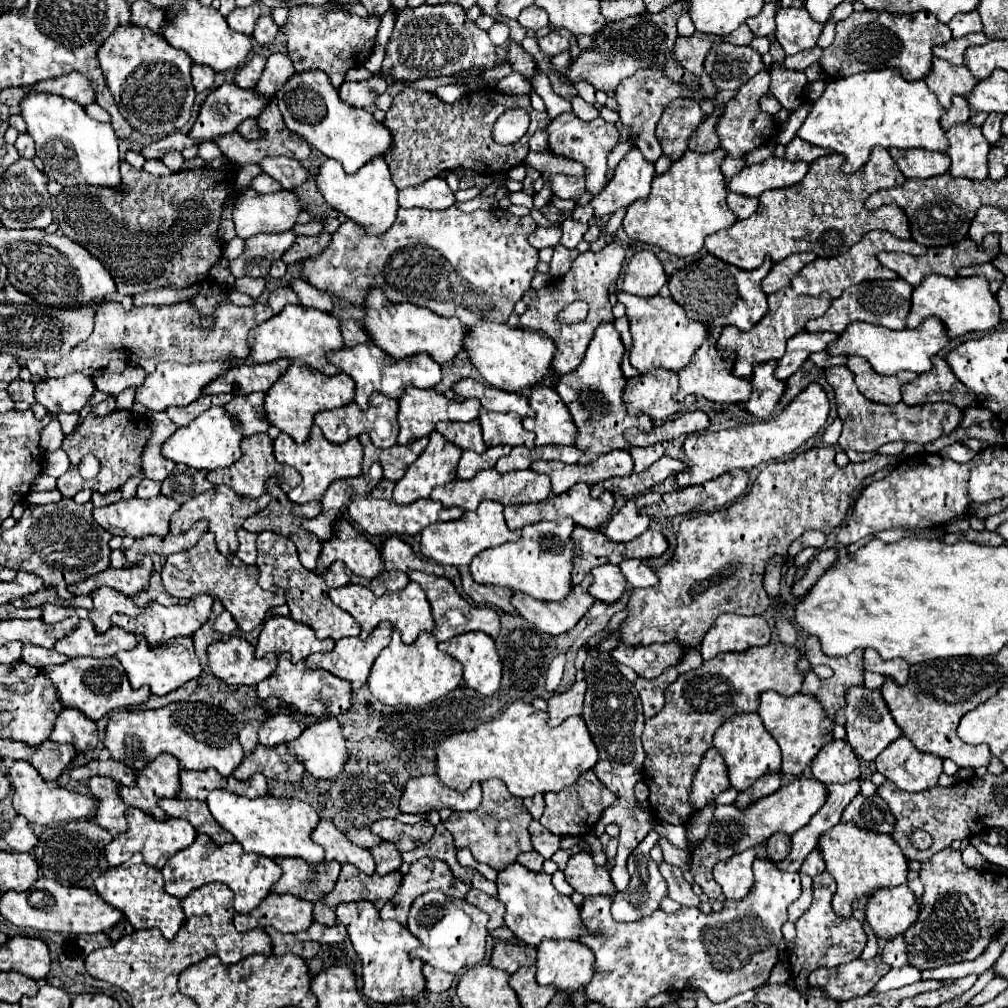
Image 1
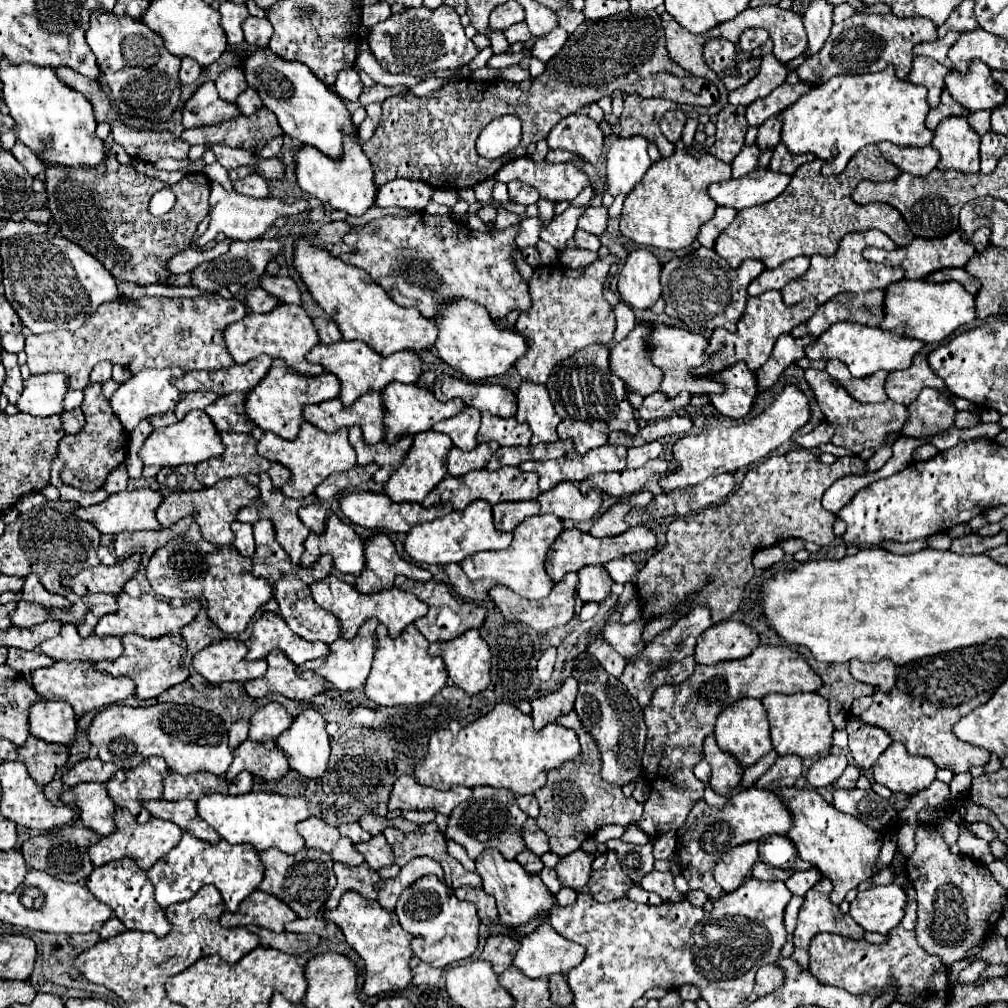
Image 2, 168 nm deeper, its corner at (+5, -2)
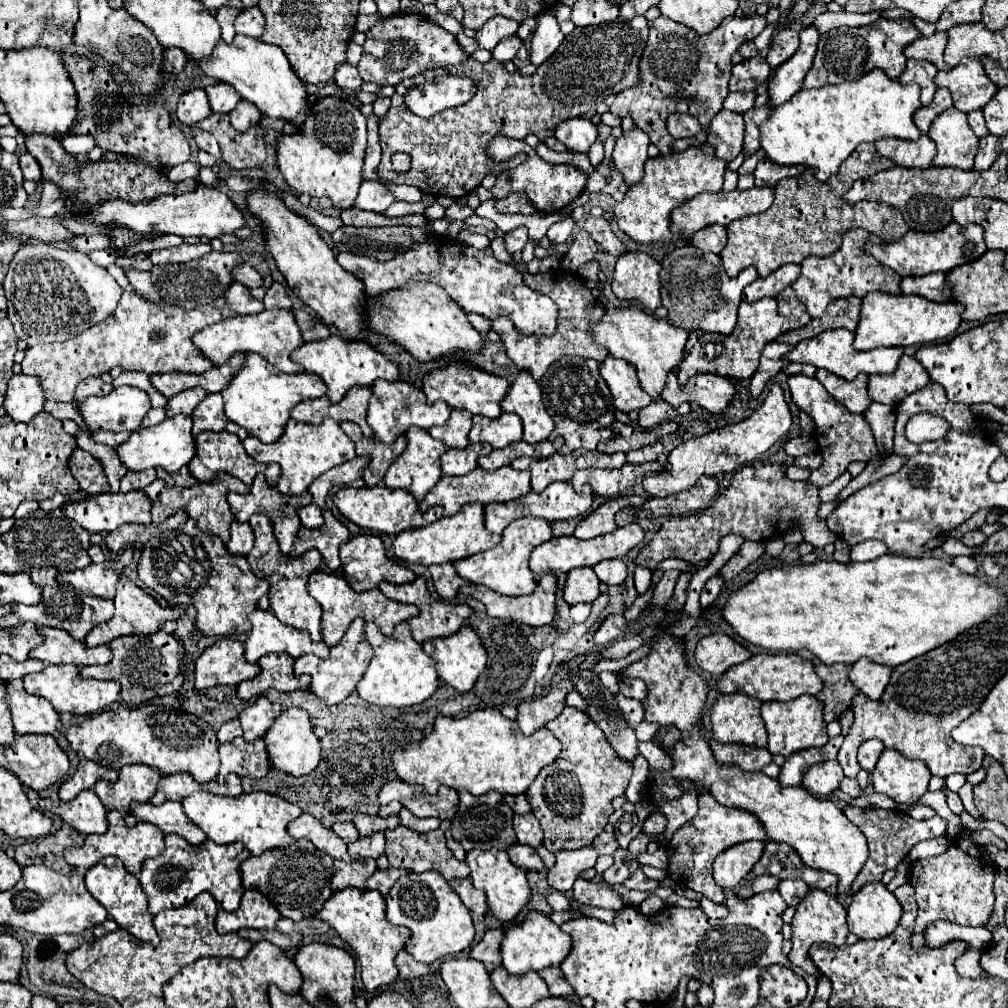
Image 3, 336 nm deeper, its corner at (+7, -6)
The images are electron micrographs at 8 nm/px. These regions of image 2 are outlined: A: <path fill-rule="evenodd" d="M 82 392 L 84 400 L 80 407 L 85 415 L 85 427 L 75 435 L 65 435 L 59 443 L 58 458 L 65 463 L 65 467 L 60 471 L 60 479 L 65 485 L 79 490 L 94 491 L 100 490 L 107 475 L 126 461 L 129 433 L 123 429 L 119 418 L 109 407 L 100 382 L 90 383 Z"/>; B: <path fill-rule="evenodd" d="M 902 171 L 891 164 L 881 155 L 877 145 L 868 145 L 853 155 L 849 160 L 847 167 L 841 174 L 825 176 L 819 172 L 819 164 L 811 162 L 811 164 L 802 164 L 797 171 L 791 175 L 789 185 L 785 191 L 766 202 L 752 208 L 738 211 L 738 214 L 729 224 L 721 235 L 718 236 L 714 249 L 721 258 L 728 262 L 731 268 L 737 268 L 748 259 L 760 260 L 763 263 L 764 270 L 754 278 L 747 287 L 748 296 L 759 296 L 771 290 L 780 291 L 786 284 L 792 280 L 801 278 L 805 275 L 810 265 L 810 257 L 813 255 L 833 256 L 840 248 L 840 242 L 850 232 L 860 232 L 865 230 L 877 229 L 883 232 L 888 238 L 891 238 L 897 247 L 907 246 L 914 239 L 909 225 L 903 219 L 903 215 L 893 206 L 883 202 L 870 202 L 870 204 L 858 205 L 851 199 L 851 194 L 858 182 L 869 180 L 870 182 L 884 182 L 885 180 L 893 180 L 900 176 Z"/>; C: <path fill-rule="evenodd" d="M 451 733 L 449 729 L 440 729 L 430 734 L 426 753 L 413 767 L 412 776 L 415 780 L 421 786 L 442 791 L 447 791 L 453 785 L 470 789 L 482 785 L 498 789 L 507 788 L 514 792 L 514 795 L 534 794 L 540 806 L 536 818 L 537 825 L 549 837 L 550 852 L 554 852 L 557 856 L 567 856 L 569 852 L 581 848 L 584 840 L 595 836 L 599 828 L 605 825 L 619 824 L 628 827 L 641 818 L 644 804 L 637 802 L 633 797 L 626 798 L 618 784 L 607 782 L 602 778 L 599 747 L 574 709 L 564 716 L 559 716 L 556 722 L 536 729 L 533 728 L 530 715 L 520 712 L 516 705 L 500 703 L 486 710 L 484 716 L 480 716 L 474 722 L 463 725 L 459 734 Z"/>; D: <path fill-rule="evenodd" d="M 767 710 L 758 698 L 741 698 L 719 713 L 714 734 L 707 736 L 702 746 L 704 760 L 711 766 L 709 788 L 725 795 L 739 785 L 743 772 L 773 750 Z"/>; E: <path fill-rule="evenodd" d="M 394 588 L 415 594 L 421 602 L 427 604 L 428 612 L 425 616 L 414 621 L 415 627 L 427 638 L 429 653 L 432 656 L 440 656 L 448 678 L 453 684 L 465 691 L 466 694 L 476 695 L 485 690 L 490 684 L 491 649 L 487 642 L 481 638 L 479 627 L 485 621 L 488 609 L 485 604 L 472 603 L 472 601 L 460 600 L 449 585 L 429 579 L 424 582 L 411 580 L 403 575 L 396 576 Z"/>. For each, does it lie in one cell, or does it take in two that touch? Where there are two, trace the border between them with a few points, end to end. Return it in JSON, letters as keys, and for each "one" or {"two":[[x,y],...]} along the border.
{"A":"one","B":{"two":[[809,257],[806,255],[795,256],[773,269],[764,269]]},"C":{"two":[[555,723],[574,732],[579,753],[551,768],[545,774],[543,784],[533,793]]},"D":{"two":[[714,734],[716,743],[724,751],[728,751],[733,755],[745,768]]},"E":{"two":[[477,629],[469,629],[446,641],[430,643]]}}

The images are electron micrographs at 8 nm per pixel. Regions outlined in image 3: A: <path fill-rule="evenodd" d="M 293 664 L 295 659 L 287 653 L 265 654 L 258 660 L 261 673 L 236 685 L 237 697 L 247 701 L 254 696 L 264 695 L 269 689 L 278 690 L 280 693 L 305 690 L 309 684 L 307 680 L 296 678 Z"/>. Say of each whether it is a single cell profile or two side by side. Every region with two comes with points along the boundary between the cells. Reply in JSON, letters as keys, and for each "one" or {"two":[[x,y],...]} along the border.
{"A":"one"}

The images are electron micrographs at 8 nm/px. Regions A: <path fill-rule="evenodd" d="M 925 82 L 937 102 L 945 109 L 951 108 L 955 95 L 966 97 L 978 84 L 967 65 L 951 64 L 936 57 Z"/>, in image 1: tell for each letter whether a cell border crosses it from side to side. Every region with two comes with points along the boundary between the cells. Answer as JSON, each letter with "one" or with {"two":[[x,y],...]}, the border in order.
{"A":"one"}

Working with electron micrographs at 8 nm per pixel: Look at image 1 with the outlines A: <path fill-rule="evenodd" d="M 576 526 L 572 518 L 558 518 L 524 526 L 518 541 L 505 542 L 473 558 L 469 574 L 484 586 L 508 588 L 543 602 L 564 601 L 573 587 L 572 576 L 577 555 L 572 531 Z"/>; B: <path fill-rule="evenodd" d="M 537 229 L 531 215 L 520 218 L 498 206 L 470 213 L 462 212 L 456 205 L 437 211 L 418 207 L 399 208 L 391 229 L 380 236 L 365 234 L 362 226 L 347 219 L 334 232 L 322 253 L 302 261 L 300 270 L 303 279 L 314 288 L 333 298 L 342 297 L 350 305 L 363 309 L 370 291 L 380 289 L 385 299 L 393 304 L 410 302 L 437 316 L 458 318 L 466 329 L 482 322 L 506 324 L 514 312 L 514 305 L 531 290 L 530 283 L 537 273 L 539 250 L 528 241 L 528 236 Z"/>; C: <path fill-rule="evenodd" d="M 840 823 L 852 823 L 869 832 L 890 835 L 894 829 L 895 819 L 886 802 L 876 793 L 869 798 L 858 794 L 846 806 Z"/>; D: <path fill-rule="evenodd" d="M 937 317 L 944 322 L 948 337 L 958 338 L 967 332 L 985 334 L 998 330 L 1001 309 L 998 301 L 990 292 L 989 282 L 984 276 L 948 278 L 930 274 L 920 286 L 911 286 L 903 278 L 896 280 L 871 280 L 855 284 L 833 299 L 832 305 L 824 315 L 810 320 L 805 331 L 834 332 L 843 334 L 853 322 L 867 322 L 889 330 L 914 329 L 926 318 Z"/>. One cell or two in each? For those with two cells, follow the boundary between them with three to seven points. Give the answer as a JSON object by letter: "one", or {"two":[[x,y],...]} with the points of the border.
{"A":"one","B":"one","C":"one","D":{"two":[[915,287],[911,295],[910,313],[906,317],[905,325],[907,327]]}}

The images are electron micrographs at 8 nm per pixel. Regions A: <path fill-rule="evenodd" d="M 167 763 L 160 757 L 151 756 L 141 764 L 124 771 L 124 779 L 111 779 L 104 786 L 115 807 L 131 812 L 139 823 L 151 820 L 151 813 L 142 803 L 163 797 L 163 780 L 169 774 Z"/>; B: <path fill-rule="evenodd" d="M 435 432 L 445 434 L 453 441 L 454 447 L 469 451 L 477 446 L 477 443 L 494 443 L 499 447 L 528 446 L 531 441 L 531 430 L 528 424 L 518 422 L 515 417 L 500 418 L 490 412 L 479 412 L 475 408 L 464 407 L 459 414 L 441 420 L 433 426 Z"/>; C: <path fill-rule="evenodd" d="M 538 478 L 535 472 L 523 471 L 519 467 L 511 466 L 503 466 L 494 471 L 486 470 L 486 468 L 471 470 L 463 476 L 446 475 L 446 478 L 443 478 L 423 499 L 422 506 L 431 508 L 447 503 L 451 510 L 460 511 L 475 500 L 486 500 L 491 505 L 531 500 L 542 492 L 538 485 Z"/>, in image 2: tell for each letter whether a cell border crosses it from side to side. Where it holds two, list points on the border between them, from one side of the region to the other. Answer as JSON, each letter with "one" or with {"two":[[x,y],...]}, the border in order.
{"A":"one","B":{"two":[[480,412],[479,426],[475,434],[478,442]]},"C":"one"}

